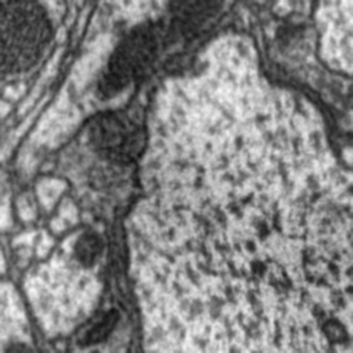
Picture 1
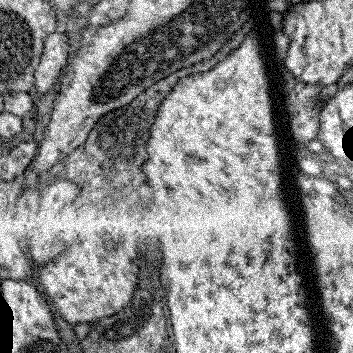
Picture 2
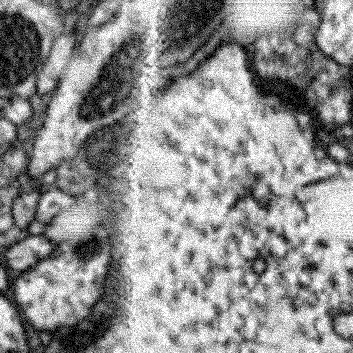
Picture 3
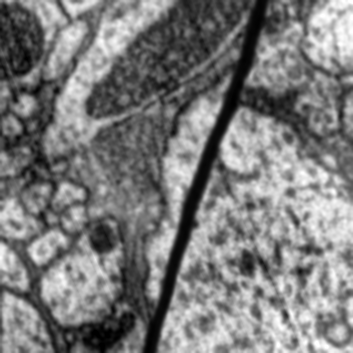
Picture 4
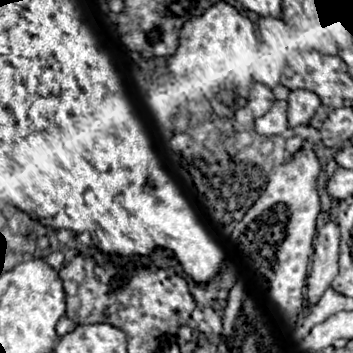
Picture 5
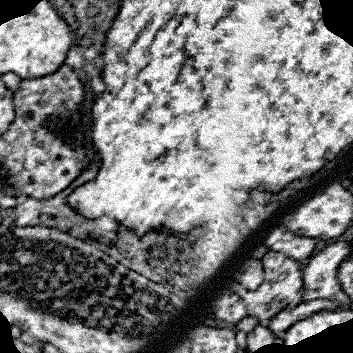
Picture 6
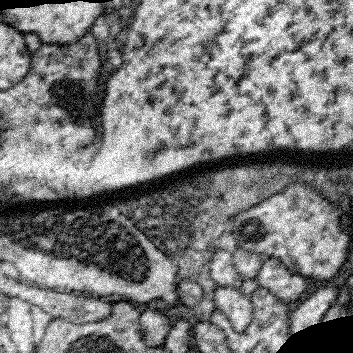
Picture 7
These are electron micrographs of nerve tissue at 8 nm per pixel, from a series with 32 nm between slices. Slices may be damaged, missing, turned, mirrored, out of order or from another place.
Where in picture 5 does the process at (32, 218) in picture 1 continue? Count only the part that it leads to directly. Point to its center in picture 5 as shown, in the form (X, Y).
(302, 104)

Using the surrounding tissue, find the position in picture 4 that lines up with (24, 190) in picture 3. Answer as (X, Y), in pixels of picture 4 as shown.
(35, 181)

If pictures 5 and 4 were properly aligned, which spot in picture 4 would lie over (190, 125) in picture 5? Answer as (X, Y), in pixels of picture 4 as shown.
(144, 223)

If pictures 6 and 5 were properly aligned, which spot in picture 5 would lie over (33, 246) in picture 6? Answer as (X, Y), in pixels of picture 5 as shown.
(245, 314)

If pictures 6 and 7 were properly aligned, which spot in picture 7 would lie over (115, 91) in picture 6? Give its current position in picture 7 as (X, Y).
(129, 67)

